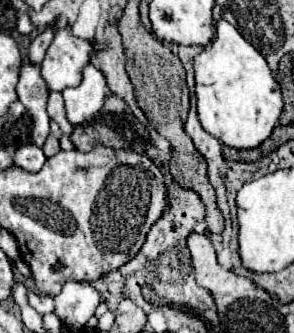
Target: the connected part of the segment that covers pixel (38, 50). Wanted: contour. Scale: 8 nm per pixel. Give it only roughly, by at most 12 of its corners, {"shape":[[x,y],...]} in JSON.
{"shape":[[52,23],[32,39],[28,59],[40,63],[58,23]]}

